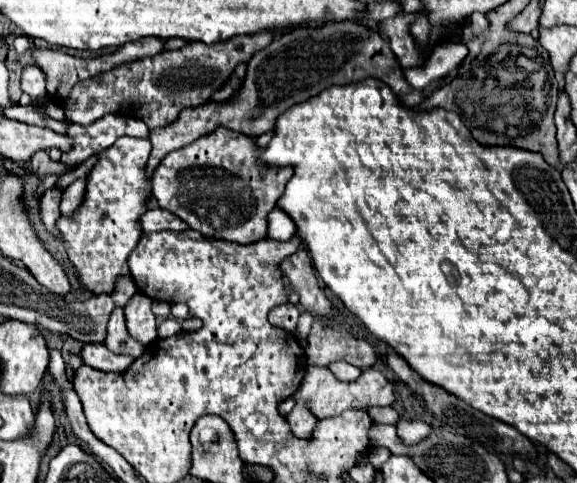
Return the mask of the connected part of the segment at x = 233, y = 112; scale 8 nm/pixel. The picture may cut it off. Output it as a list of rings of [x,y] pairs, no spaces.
[[[336,23],[318,29],[296,29],[276,37],[270,47],[256,53],[248,63],[248,73],[242,89],[230,103],[206,103],[200,107],[190,107],[180,113],[180,117],[162,129],[150,133],[152,155],[148,163],[148,175],[152,177],[158,161],[184,145],[190,145],[202,135],[210,135],[216,127],[224,125],[228,129],[240,131],[250,137],[258,137],[274,129],[276,119],[292,105],[308,101],[330,85],[348,85],[374,77],[384,81],[396,95],[410,93],[410,85],[404,79],[402,67],[394,57],[388,41],[384,41],[376,31],[370,33],[364,25],[356,23]]]

